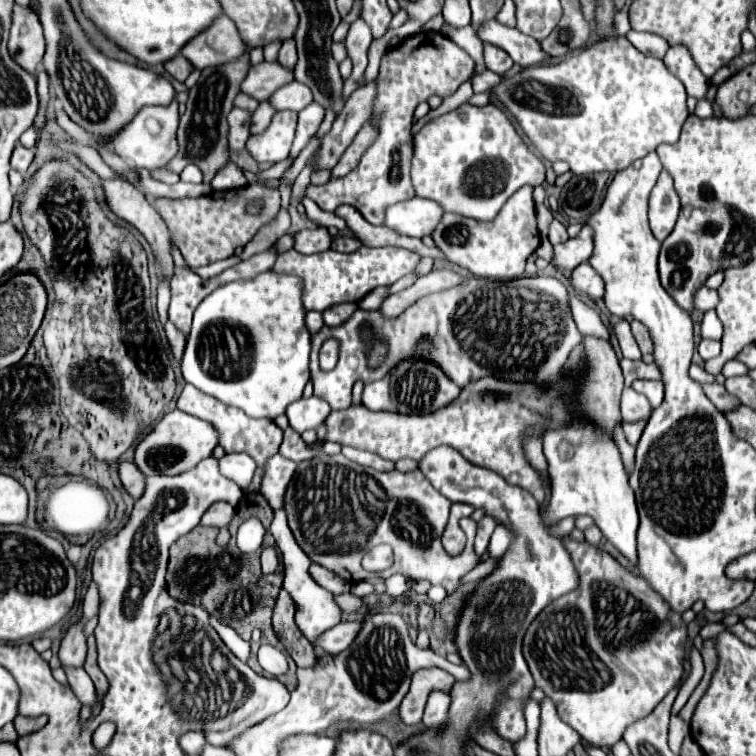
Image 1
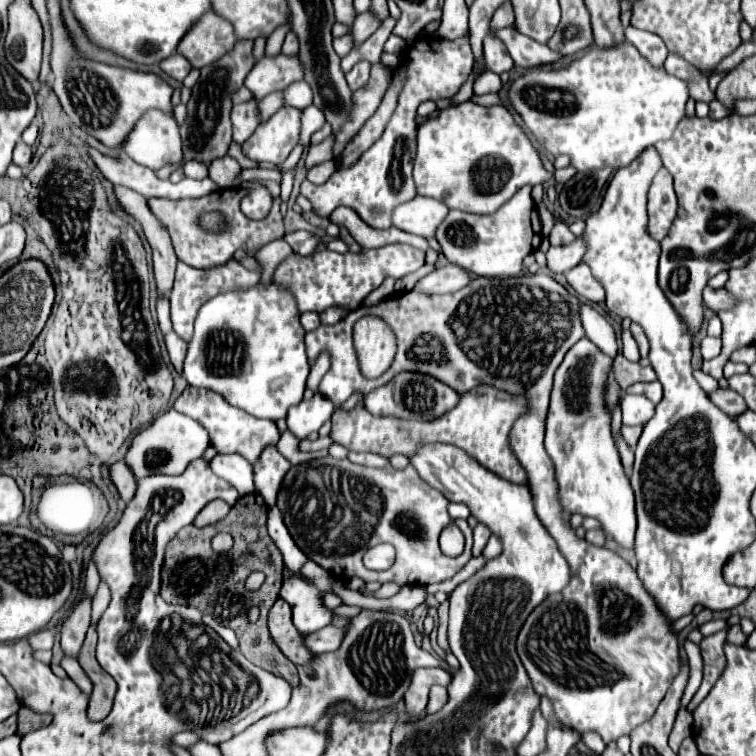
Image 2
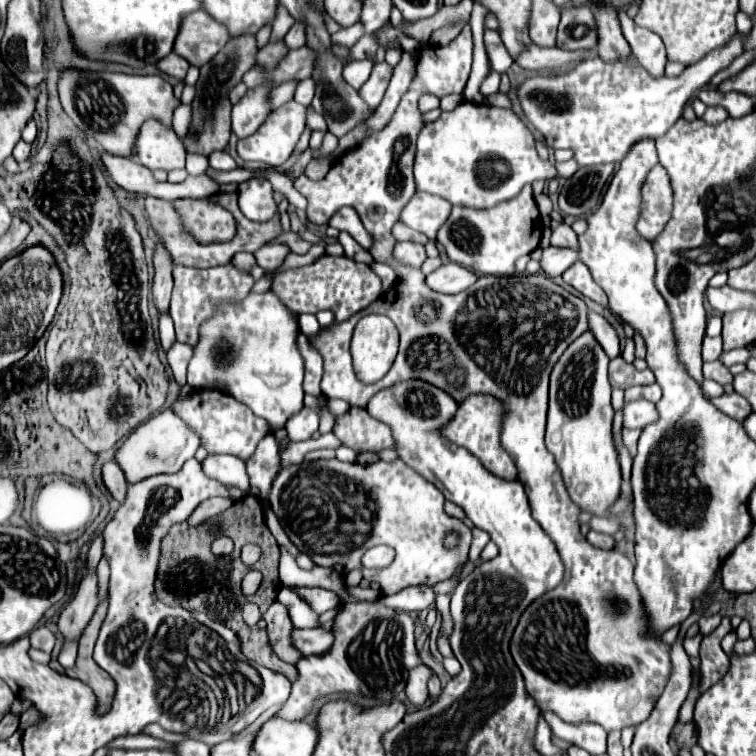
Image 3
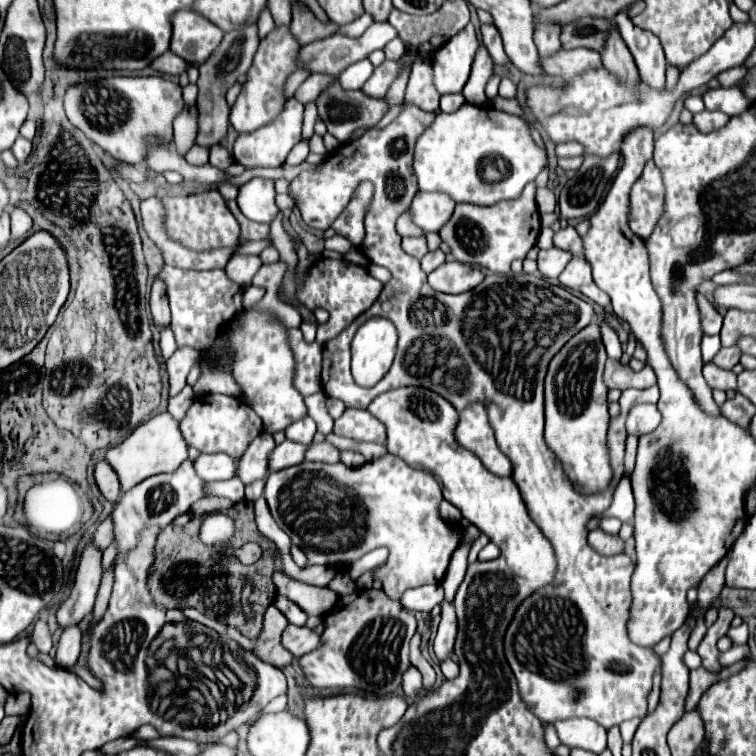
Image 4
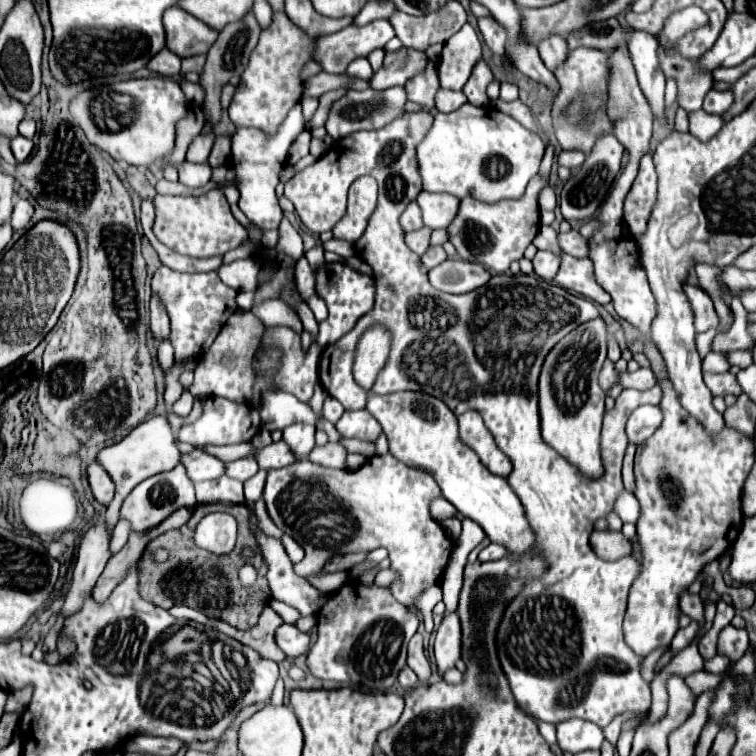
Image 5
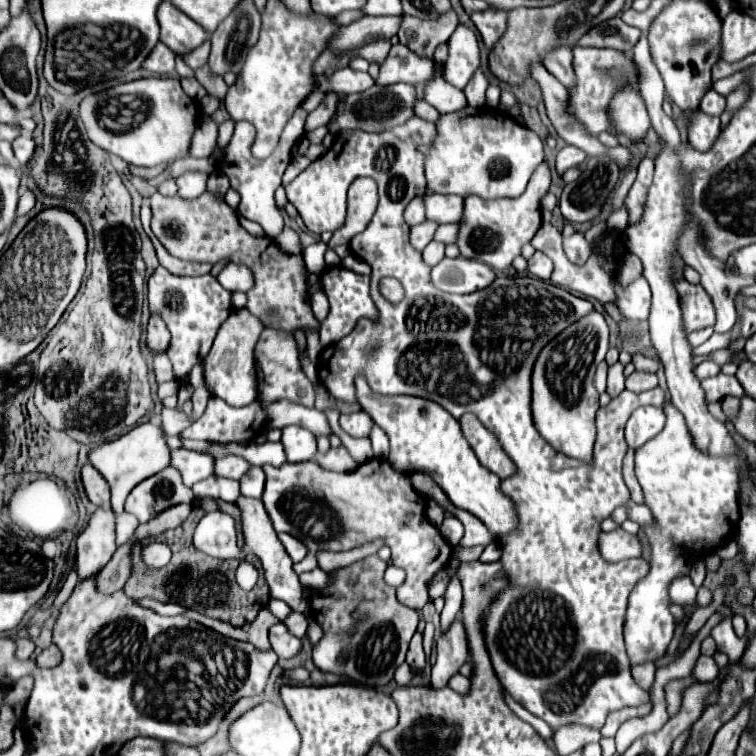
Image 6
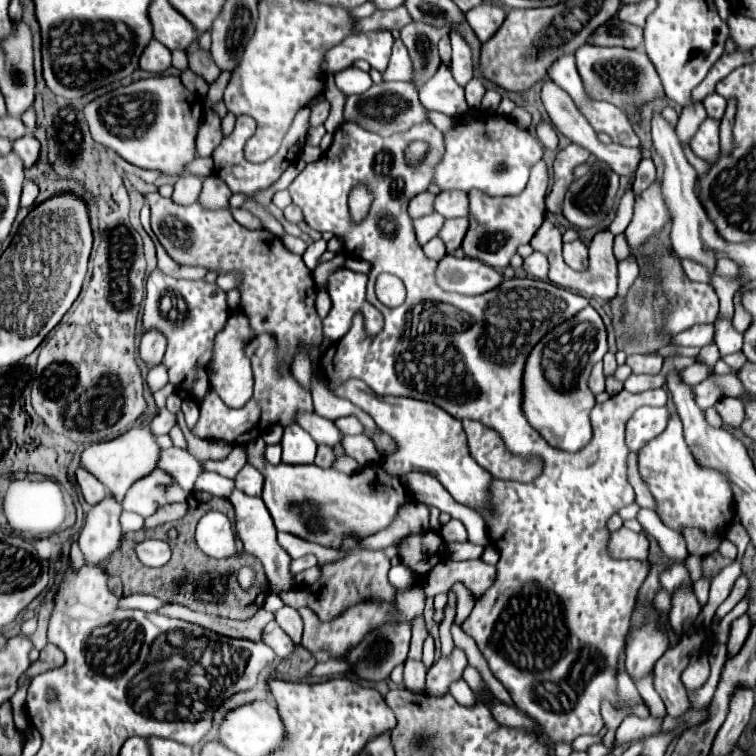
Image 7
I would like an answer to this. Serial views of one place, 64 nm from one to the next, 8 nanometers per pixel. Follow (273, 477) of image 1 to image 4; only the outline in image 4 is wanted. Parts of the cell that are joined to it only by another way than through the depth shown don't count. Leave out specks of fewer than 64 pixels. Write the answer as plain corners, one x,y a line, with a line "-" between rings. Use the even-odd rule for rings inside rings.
262,432
260,436
256,436
250,444
250,448
244,452
244,456
238,460
238,468
236,468
236,476
244,482
250,484
254,480
266,478
268,476
268,454
274,448
274,438
268,432

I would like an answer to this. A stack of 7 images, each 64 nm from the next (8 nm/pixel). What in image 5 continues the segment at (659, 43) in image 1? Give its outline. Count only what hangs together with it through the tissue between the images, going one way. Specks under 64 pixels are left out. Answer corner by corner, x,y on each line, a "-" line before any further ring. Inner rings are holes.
632,30
628,50
630,50
632,64
636,68
640,90
644,92
646,100
650,102
654,118
662,126
666,126
666,122
668,122
666,114
664,114
664,84
666,84
666,78
664,78
664,74
658,66
656,36
652,36
648,32

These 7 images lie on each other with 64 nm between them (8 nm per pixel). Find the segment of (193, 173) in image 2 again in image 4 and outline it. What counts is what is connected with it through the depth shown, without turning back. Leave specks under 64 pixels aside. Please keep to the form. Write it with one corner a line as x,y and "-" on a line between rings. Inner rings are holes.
194,144
194,146
188,150
186,160
188,160
190,164
196,164
196,166
206,164
206,162
208,162
208,152
210,152
210,148
204,148
204,146
200,146
200,144

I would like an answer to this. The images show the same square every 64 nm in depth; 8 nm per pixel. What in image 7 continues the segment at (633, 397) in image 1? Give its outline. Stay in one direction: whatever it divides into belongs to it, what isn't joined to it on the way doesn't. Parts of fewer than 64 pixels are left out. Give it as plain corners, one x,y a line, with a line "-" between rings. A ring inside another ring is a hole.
644,406
636,410
626,424
626,446
632,452
638,452
666,428
668,418
670,418
670,410
666,406
660,408

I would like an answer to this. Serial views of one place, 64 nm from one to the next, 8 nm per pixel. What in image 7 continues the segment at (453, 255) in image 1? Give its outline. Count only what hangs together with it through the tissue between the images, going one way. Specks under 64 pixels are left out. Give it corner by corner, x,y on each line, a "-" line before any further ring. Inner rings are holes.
544,160
532,166
530,180
526,188
516,196
488,196
480,190
468,192
470,196
470,228
464,236
462,250
468,258
482,260
484,264
492,268
506,268
510,264
510,258
516,254
516,248
520,244
528,244
536,230
544,222
546,198
548,190
548,172

